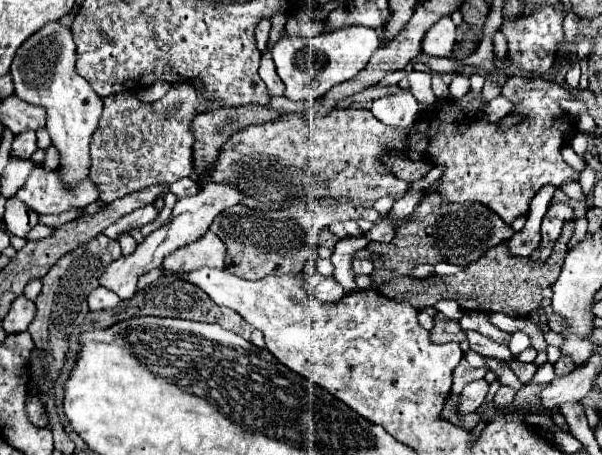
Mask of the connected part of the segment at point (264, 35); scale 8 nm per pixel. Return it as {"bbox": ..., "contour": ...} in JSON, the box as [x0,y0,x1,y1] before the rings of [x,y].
{"bbox":[255,19,271,53],"contour":[[[267,19],[259,21],[259,25],[257,25],[257,29],[255,29],[255,39],[257,39],[257,49],[259,49],[259,53],[265,53],[265,51],[267,51],[269,29],[271,29],[271,21],[267,21]]]}

